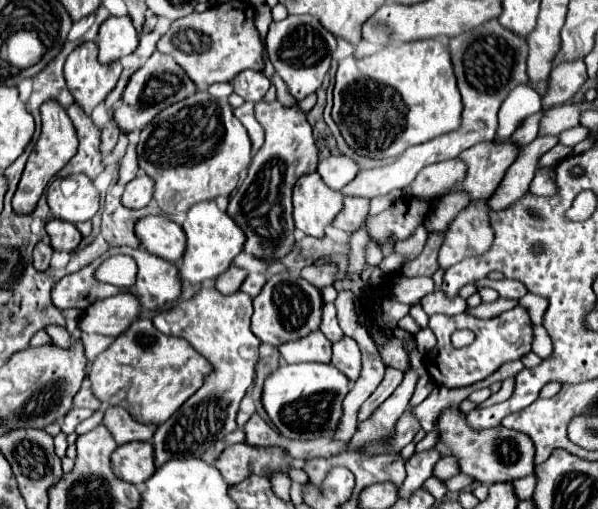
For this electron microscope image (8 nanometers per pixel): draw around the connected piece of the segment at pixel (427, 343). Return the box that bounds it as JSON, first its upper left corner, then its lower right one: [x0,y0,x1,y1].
[415,328,435,354]

